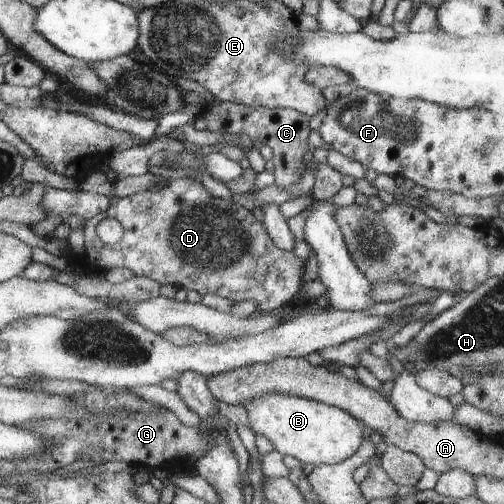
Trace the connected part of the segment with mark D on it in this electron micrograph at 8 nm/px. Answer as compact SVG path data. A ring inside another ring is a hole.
M183 177L177 180L171 180L166 185L163 185L160 189L155 191L141 191L137 192L137 194L133 194L133 196L127 196L125 198L116 198L115 196L112 196L110 198L109 207L103 213L97 214L90 220L84 222L82 232L84 235L83 253L75 253L74 255L71 253L70 246L68 244L67 248L69 248L69 250L62 254L62 256L67 259L69 267L73 270L75 270L78 266L84 269L84 271L93 272L107 272L116 267L125 268L133 275L149 278L150 280L157 282L160 286L175 285L180 288L186 288L187 291L194 290L199 294L199 296L203 296L205 294L214 295L220 298L225 298L231 303L237 303L238 301L245 300L253 301L257 311L260 313L273 312L274 310L283 307L286 303L289 303L289 300L293 298L293 295L297 292L297 290L299 290L302 284L301 278L305 267L305 260L303 261L301 258L297 258L297 256L295 256L295 254L291 251L277 249L277 246L272 244L272 241L267 235L263 224L260 222L259 215L256 212L245 210L240 203L213 198L213 196L207 192L198 180L192 178ZM105 218L113 218L119 222L121 227L123 227L123 234L121 234L121 238L119 238L119 242L115 242L115 244L104 244L94 232L95 224L101 222L101 220Z

